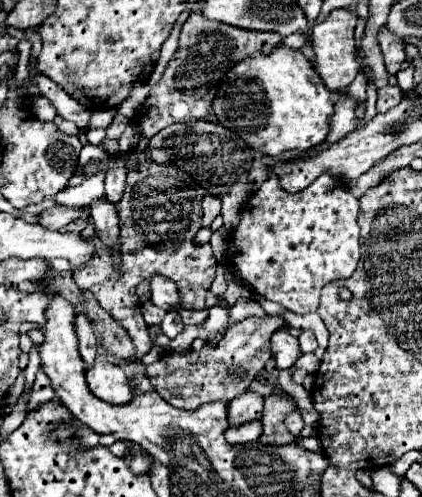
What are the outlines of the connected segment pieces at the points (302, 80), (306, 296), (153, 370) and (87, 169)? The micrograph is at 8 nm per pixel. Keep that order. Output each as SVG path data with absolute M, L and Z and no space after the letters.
M281 45L267 57L255 55L237 63L227 73L225 83L219 85L213 113L217 121L237 133L247 147L267 157L291 161L327 139L333 103L331 91L323 87L323 79L319 79L313 63L301 51Z
M273 175L271 179L267 179L267 183L263 183L259 191L249 197L241 213L241 223L233 231L233 239L227 251L229 267L265 299L275 301L297 315L313 313L319 307L323 285L335 279L347 279L357 269L361 257L357 213L357 197L349 195L343 183L327 179L327 175L323 175L323 179L317 179L311 187L307 187L307 191L301 191L299 195L287 195L287 191L279 187L279 179L275 179Z
M265 315L263 319L259 317L247 317L245 321L239 321L239 323L233 323L229 325L225 337L221 339L221 343L217 347L211 347L211 345L205 345L201 351L183 351L183 353L165 353L159 361L151 363L145 367L145 375L151 379L153 383L153 389L167 401L171 403L173 407L179 407L179 409L187 409L187 411L193 411L195 407L203 405L203 403L209 403L209 401L217 401L217 399L235 399L239 397L243 391L249 389L251 381L255 381L255 377L261 373L261 369L265 367L265 363L271 359L271 335L273 331L281 329L281 327L289 327L289 323L281 317L281 315Z
M87 143L81 149L75 175L69 179L67 187L53 197L53 201L65 207L89 205L93 199L103 195L105 173L109 165L111 165L111 159L99 145Z

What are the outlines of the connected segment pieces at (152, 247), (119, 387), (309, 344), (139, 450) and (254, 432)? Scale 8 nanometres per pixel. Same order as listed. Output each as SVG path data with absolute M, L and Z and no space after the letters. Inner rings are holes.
M145 161L135 163L139 165L137 171L129 171L127 173L127 185L119 203L119 253L121 253L121 273L117 269L113 269L113 255L111 249L107 249L101 241L97 243L97 253L95 259L73 273L73 279L77 283L77 287L81 291L91 291L91 295L97 299L97 303L101 305L101 309L105 309L115 321L121 323L121 327L127 331L127 335L133 339L135 345L135 355L133 359L141 359L145 353L149 353L151 349L151 337L149 337L149 329L143 321L141 315L141 301L135 295L137 285L143 279L149 279L153 275L165 275L169 279L173 279L181 291L181 303L187 309L205 309L205 293L211 287L213 279L215 279L215 271L219 261L213 257L211 245L195 245L195 235L201 229L201 199L205 195L205 191L201 187L181 187L181 189L171 189L167 193L157 189L157 169L175 169L171 165L145 165Z
M95 361L95 365L85 373L91 393L111 405L127 405L133 399L133 389L125 369L109 361Z
M303 331L299 335L299 345L301 345L303 353L313 353L317 349L317 339L315 339L313 331Z
M133 445L127 453L125 453L125 459L129 463L129 469L135 473L135 475L147 475L151 471L151 465L155 463L153 457L139 445Z
M255 421L255 423L245 423L245 425L239 425L239 427L229 427L225 431L225 439L231 445L241 445L241 443L257 441L261 437L261 433L263 433L261 421Z

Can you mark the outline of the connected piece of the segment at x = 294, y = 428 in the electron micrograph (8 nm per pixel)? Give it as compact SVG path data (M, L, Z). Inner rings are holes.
M293 411L291 415L287 415L285 425L287 425L287 429L289 429L293 435L299 435L299 433L301 433L301 429L303 429L303 419L301 419L299 411Z

